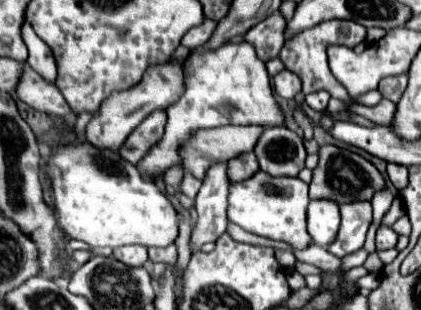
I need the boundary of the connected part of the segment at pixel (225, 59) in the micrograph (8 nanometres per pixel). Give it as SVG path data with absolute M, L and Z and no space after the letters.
M247 41L225 43L219 49L193 53L185 63L185 91L173 105L167 107L165 137L149 151L149 157L137 167L149 179L161 177L165 169L181 163L177 145L193 133L193 129L209 129L221 125L265 125L281 127L283 115L271 93L265 63L257 57L255 47Z

